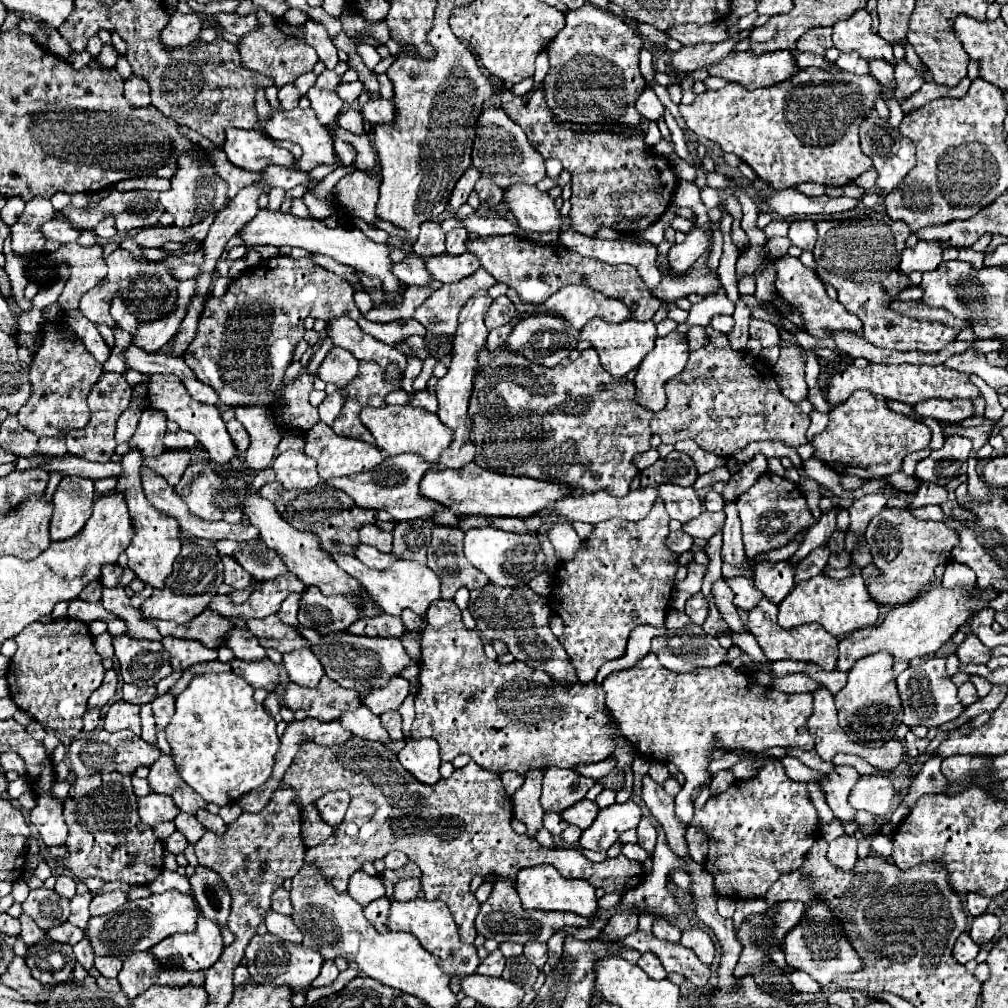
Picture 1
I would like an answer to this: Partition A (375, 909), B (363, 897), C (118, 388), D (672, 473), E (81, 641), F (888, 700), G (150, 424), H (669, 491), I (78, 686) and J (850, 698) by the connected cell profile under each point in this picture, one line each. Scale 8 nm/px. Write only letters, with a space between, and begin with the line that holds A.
A
B
C
D
E I
F J
G
H

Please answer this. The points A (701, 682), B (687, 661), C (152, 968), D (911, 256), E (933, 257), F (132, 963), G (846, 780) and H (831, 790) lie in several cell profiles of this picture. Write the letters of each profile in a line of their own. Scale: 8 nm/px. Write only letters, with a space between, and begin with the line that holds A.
A
B
C F
D E
G H

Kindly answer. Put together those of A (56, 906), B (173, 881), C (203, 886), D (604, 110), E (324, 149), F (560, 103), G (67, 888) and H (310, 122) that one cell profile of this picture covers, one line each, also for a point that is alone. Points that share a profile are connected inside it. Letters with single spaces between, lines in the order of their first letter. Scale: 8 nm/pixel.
A
B
C
D F
E H
G

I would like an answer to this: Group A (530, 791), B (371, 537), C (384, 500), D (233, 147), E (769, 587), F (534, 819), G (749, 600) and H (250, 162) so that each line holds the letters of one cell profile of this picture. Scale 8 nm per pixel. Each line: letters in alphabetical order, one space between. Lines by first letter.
A F
B
C
D H
E
G

